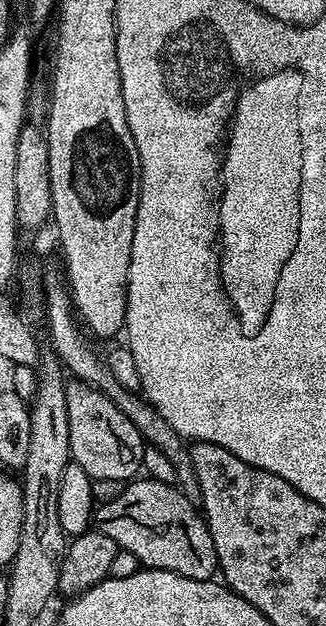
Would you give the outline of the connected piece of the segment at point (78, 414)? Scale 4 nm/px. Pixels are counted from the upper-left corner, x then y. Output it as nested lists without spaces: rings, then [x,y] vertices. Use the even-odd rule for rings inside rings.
[[[75,379],[64,387],[66,415],[70,427],[70,457],[86,475],[96,480],[120,480],[128,483],[141,472],[146,442],[118,407],[102,391]],[[137,472],[137,473],[136,473]],[[136,473],[136,474],[135,474]]]

